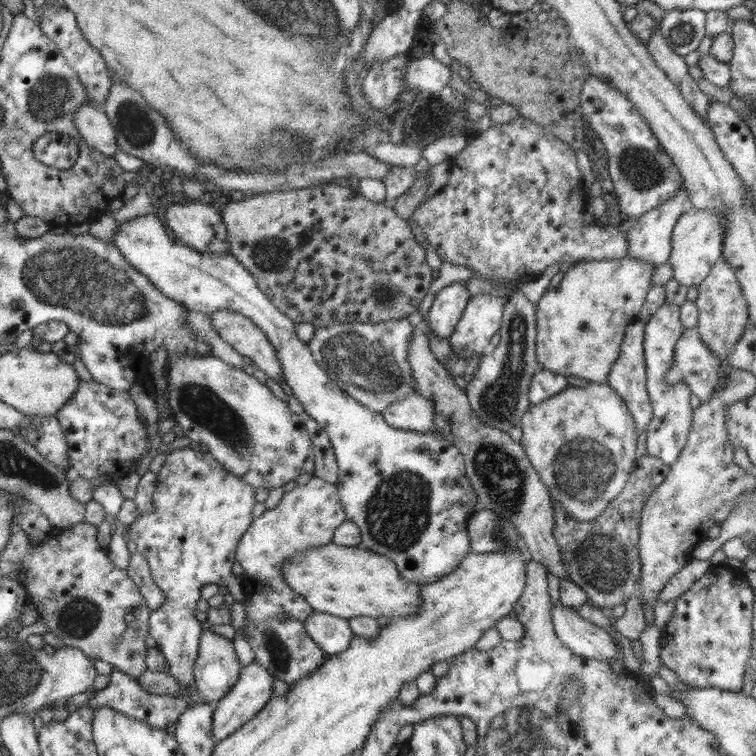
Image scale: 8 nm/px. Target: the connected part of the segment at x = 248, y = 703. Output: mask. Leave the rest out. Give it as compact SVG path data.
M255 662L242 667L241 676L231 686L231 689L213 705L212 738L217 743L230 736L236 729L244 725L246 721L254 718L263 706L274 696L272 683L276 680L269 670Z

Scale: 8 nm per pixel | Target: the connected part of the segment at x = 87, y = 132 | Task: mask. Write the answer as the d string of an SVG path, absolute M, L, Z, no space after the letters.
M83 104L74 113L74 122L84 142L94 150L112 157L118 150L114 126L101 106Z

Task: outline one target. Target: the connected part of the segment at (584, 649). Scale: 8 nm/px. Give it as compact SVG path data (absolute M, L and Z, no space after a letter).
M554 604L551 610L554 632L570 650L581 657L608 663L622 655L620 646L594 621L582 618L577 610Z

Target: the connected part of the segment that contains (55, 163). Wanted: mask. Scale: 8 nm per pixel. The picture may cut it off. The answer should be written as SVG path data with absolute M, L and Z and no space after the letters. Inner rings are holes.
M47 132L33 146L34 156L55 169L68 170L79 158L77 141L59 132Z

